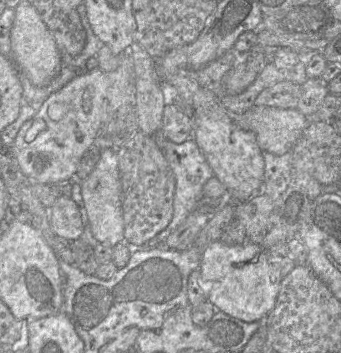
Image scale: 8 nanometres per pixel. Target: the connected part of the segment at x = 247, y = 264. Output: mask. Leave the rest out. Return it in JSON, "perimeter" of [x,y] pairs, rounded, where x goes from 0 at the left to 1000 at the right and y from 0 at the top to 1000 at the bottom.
{"perimeter":[[[645,680],[613,691],[589,720],[581,759],[589,813],[604,847],[633,881],[651,881],[683,901],[721,912],[757,909],[806,870],[827,782],[815,754],[801,754],[777,708],[742,686],[669,697]]]}

